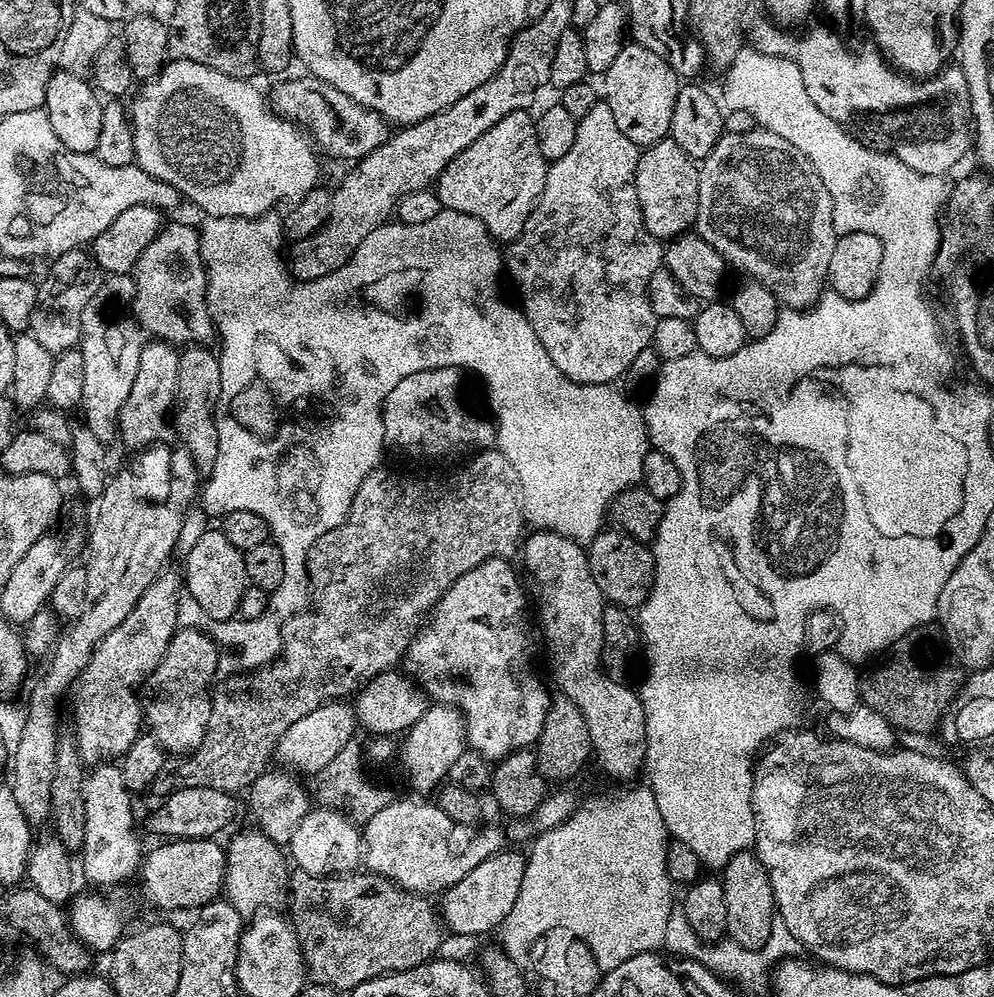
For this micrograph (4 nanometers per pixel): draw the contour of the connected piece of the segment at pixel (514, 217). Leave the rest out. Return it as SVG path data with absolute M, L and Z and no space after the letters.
M531 111L511 112L502 118L478 142L470 142L458 158L454 158L446 166L446 170L435 181L434 191L440 198L441 205L449 212L461 212L478 218L488 227L489 233L497 241L511 242L517 240L546 186L546 174L549 161L542 158L542 150L538 150L538 134L536 122Z

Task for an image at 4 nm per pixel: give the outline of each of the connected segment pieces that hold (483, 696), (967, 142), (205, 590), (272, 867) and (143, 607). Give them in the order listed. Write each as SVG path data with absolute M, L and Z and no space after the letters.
M504 558L484 560L459 576L431 609L430 616L436 619L432 628L421 627L406 651L407 671L424 695L437 704L450 704L458 709L467 747L489 762L499 762L512 752L531 749L542 734L550 703L550 695L536 673L538 636L534 631L533 617L531 620L524 609L530 600L524 597L524 588L508 563Z
M760 20L753 28L751 25L747 29L747 43L764 54L793 60L798 70L802 70L802 82L806 82L806 94L810 94L814 106L818 106L822 114L838 122L851 136L878 152L890 152L902 162L906 162L906 166L910 166L912 170L931 176L948 174L967 152L969 155L974 144L970 92L966 90L966 76L958 66L945 66L933 76L913 78L893 68L879 51L851 52L844 45L843 38L838 33L831 32L836 31L831 27L805 27L800 30L805 32L800 32L768 20Z
M216 530L216 532L204 532L200 537L195 537L192 540L192 548L186 553L183 557L184 559L184 576L182 572L182 580L186 585L186 592L193 596L194 600L198 602L202 610L205 611L206 616L209 620L228 620L232 617L235 617L240 610L240 603L242 602L242 594L246 589L250 587L248 579L246 578L246 566L244 565L244 553L238 551L228 539L226 539L226 534L223 530Z
M251 831L238 833L229 844L226 844L224 861L222 888L228 903L234 906L234 910L238 910L242 918L251 918L261 910L275 909L275 904L280 904L283 900L285 903L290 896L288 891L290 864L286 859L285 849L270 838L266 838L264 832Z
M169 570L161 571L143 591L138 602L126 614L126 618L114 626L95 648L86 668L73 684L70 694L72 696L72 718L74 720L74 741L80 751L83 763L88 766L96 766L101 762L119 761L130 750L130 746L142 732L142 709L138 691L145 679L153 672L154 666L158 666L160 657L166 654L168 643L172 640L173 632L177 631L176 603L182 584Z

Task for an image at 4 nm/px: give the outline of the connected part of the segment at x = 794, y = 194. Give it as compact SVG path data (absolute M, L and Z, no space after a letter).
M729 131L720 137L720 141L714 146L714 150L710 150L710 154L699 165L700 193L698 194L698 214L694 228L702 238L706 238L706 242L710 242L710 246L714 246L714 250L718 250L718 254L724 256L725 261L731 267L733 264L734 267L741 268L744 271L741 273L745 277L762 282L762 286L766 286L766 290L770 290L770 294L774 294L774 298L780 301L784 308L799 308L801 310L810 308L825 291L828 271L830 270L830 257L834 255L834 246L836 245L837 234L834 230L830 194L826 190L822 178L818 178L814 166L808 161L806 154L802 154L802 150L798 150L798 146L790 146L790 142L786 142L786 138L782 138L773 132L755 131Z

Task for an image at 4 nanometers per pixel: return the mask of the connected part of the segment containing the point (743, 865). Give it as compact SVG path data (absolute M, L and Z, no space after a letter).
M755 851L739 852L724 865L722 883L726 894L727 939L732 939L738 947L744 948L745 953L757 952L766 946L772 933L772 921L778 916L766 866L762 866Z

